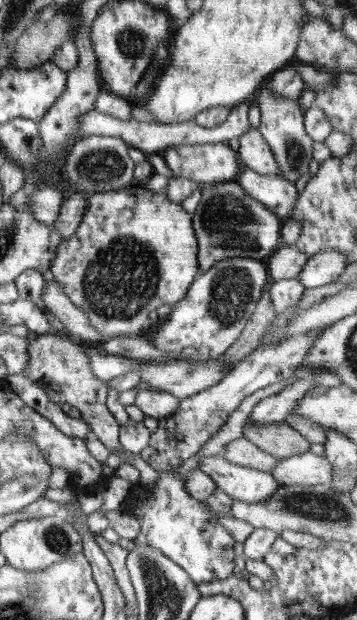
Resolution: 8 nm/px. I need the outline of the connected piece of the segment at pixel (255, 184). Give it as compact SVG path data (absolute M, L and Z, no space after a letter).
M245 165L237 182L247 195L266 205L278 218L292 214L298 198L295 183L273 174L263 175Z

